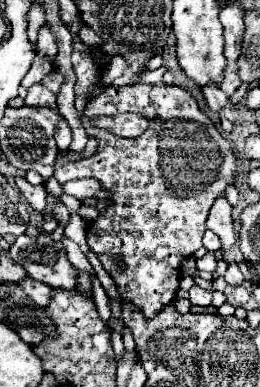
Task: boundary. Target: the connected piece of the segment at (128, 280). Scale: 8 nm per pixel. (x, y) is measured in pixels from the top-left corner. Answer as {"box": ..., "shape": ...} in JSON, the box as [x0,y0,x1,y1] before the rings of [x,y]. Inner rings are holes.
{"box":[55,83,237,319],"shape":[[[157,83],[157,85],[107,87],[99,97],[95,97],[95,99],[91,99],[91,101],[87,103],[85,113],[83,113],[83,117],[81,117],[81,123],[83,123],[83,127],[85,127],[85,131],[87,131],[89,137],[97,137],[97,139],[99,139],[97,151],[95,151],[89,159],[79,159],[79,161],[55,161],[55,179],[64,185],[66,181],[79,179],[79,177],[95,177],[95,179],[101,181],[101,185],[103,185],[105,189],[113,191],[113,205],[111,205],[107,211],[101,211],[99,219],[95,219],[93,225],[87,229],[87,243],[89,243],[89,247],[99,255],[99,259],[101,259],[105,271],[113,277],[121,299],[133,301],[133,303],[145,313],[145,317],[151,319],[151,317],[155,317],[155,315],[161,311],[163,305],[167,305],[171,299],[175,299],[175,293],[177,293],[177,289],[179,289],[179,267],[181,267],[181,261],[183,261],[187,255],[193,255],[193,253],[201,247],[201,235],[203,235],[203,231],[207,229],[207,227],[205,227],[205,221],[207,221],[209,209],[211,209],[213,201],[215,201],[219,195],[225,193],[225,187],[227,187],[229,183],[235,181],[233,173],[237,171],[237,159],[235,159],[235,155],[233,155],[231,143],[219,135],[219,131],[215,129],[213,121],[197,107],[197,101],[193,99],[193,95],[191,95],[189,91],[177,87],[177,85]],[[115,113],[139,113],[139,115],[143,115],[143,117],[149,121],[149,127],[147,127],[147,131],[145,131],[141,137],[123,139],[123,137],[119,137],[119,135],[115,135],[115,133],[111,133],[111,131],[107,131],[107,129],[99,129],[99,127],[93,125],[93,119],[95,119],[95,117],[103,117],[103,115],[109,117],[109,115],[115,115]]]}

